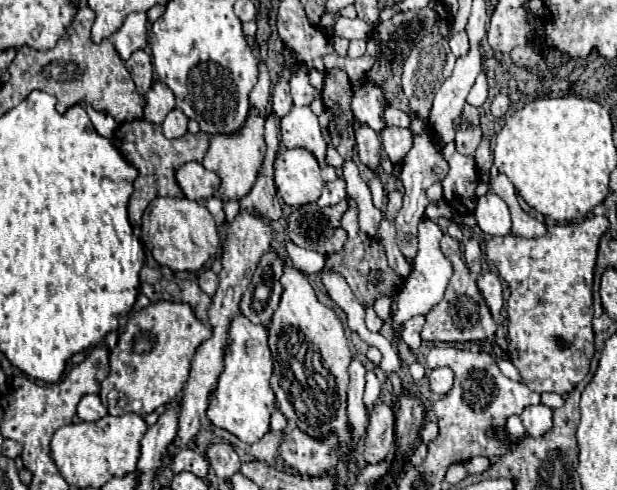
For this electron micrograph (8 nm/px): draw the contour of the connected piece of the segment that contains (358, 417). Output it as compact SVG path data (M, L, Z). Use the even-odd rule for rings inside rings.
M354 358L350 364L350 386L348 386L348 420L352 426L352 448L358 442L358 438L362 436L362 432L368 426L368 410L362 402L362 392L364 392L364 374L366 368L364 364Z

